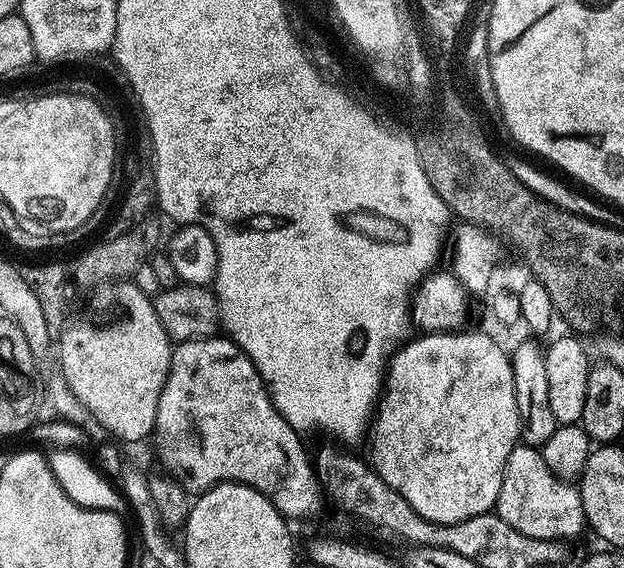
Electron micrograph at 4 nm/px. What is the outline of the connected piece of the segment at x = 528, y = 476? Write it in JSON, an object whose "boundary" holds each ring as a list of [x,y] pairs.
{"boundary":[[[518,444],[511,456],[507,456],[503,488],[499,488],[495,512],[507,520],[511,528],[548,542],[577,538],[581,529],[585,530],[587,526],[580,489],[572,481],[560,478],[552,471],[538,447],[524,444]]]}

